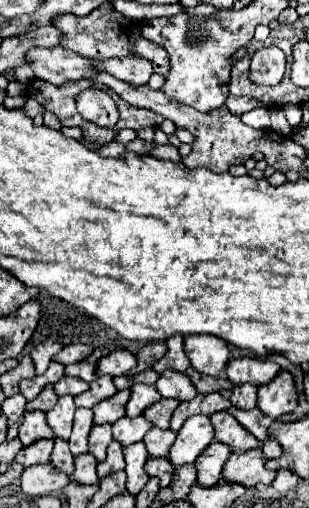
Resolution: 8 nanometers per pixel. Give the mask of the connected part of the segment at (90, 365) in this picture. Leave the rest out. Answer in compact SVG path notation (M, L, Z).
M96 348L86 360L66 366L64 374L66 374L66 376L74 376L74 378L82 378L82 380L86 380L86 382L92 382L92 380L96 378L96 362L98 362L102 356L106 356L106 354L108 354L106 348Z

